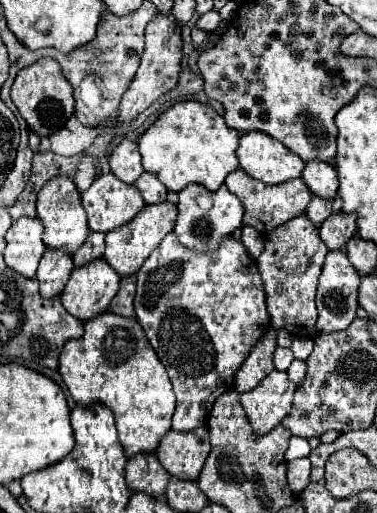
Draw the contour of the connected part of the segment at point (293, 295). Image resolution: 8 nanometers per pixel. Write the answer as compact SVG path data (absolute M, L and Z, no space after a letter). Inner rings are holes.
M305 215L287 221L267 235L265 249L257 257L257 269L263 279L267 311L275 329L287 329L295 337L315 337L315 293L327 251L329 249L319 239L315 225Z

